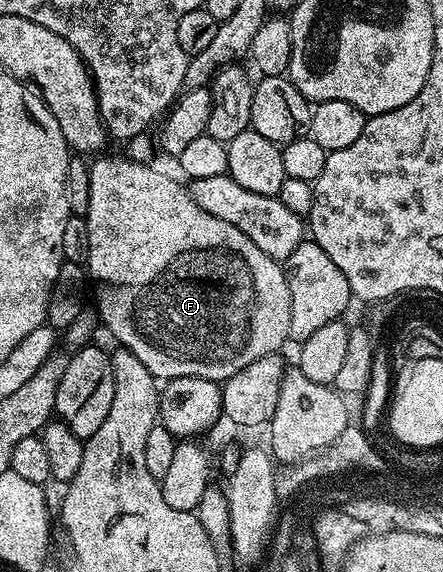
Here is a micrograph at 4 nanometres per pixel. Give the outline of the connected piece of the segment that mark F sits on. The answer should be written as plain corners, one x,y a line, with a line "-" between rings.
96,156
91,159
88,166
88,179
90,180
90,204
88,205
88,231
90,232
90,248
88,249
88,260
86,263
87,277
94,283
96,281
96,307
95,313
98,315
99,321
117,338
119,345
125,350
129,350
134,356
138,356
138,360
142,360
142,364
146,364
146,368
150,368
150,372
158,380
167,380
169,378
181,378
182,376
198,376
205,378
211,382
223,383
225,378
234,376
234,372
238,372
242,368
246,368
246,364
254,364
254,360
258,360
267,354
277,353
283,342
289,341
288,333
290,332
290,288
288,281
284,275
284,267
281,263
276,262
270,256
266,256
266,252
262,252
262,248
258,248
258,244
254,244
254,240
250,240
250,236
246,236
242,232
238,232
238,228
234,228
234,224
226,224
226,220
218,220
218,216
210,216
210,212
205,212
202,208
198,208
198,204
194,204
191,189
179,177
171,178
168,174
163,174
160,170
155,170
155,165
146,162
134,162
127,156
121,158
100,158
104,156

